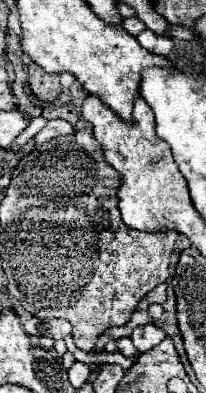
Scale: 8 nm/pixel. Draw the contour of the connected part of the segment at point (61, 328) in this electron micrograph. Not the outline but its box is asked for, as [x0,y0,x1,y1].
[23,319,71,339]

